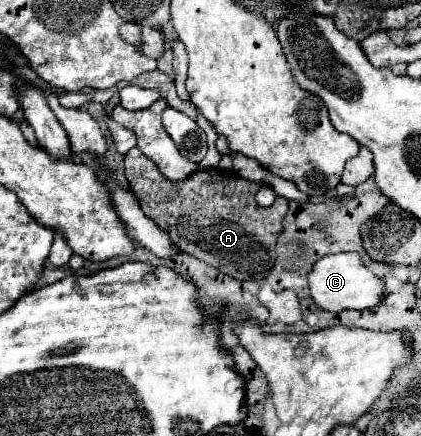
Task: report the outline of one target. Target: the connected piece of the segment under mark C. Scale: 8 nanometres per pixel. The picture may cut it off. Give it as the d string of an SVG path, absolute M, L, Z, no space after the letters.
M344 252L344 254L328 254L324 258L320 258L310 276L310 296L314 298L314 302L330 312L340 312L340 310L366 310L366 308L374 308L382 302L384 294L386 294L386 284L382 278L378 278L376 274L372 274L360 260L360 256L356 252Z

